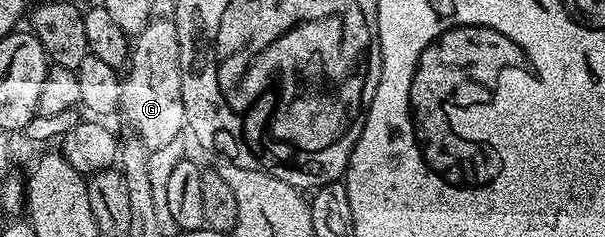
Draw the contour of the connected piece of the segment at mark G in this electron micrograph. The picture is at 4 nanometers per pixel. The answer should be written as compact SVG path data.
M152 19L144 30L136 35L129 55L128 74L123 78L121 115L149 150L163 148L178 141L186 127L184 97L181 96L180 45L172 19Z

